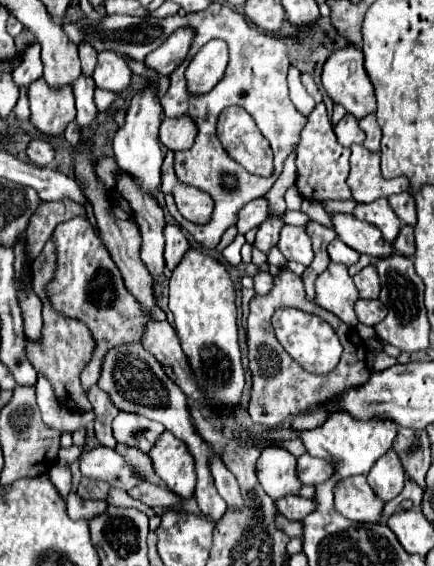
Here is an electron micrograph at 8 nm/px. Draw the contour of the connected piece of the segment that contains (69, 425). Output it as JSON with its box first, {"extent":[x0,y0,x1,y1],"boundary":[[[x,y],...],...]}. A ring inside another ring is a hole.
{"extent":[37,374,95,433],"boundary":[[[38,374],[37,385],[37,405],[41,409],[43,421],[45,425],[49,425],[51,429],[57,429],[61,433],[73,433],[81,427],[87,427],[95,419],[94,411],[87,412],[87,415],[79,415],[73,411],[67,411],[53,395],[51,385],[47,383],[47,379],[43,375]]]}

